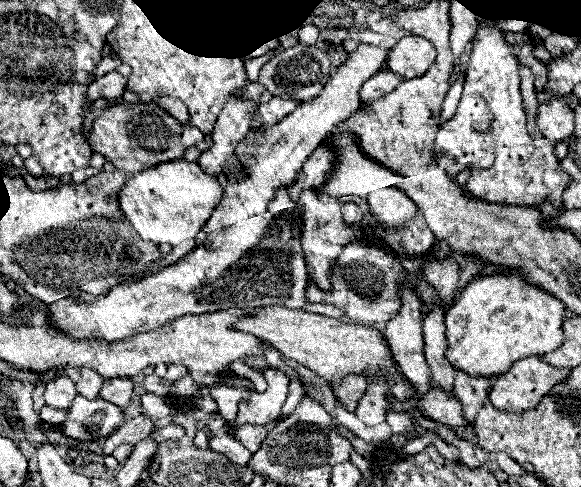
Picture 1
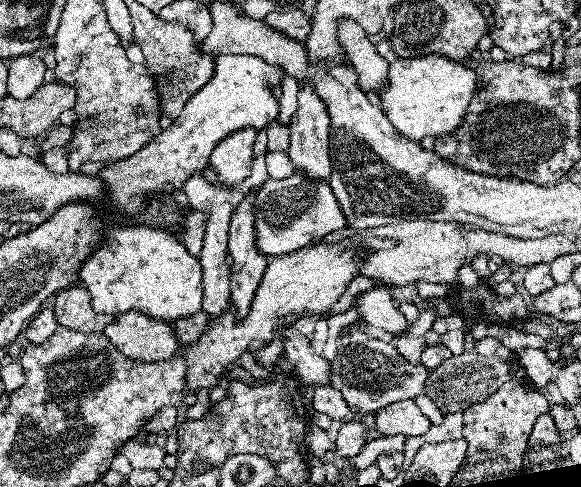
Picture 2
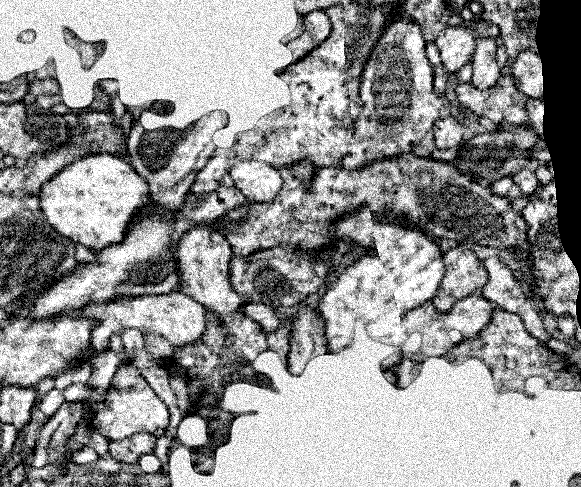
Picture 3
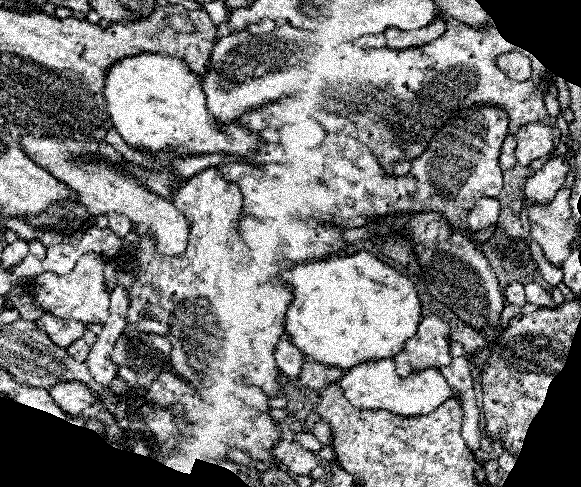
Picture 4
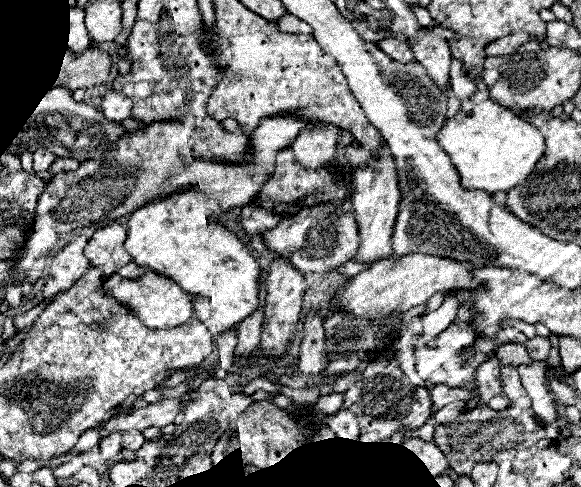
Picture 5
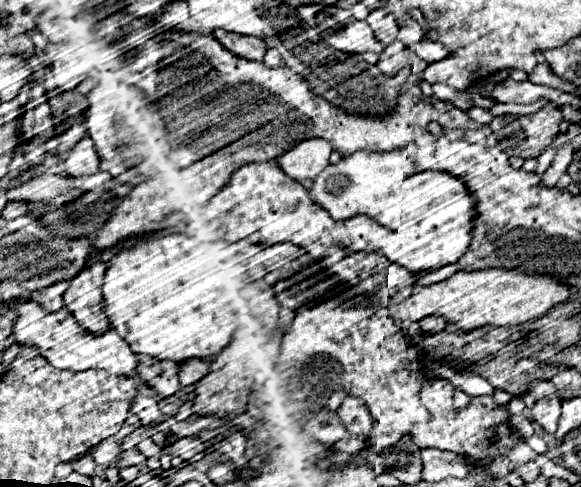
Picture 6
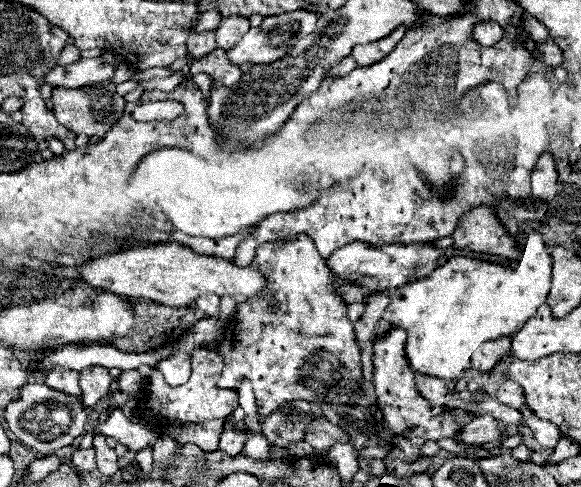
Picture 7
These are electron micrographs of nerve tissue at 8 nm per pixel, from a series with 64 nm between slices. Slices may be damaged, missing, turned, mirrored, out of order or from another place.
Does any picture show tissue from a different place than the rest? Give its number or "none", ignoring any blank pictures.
none

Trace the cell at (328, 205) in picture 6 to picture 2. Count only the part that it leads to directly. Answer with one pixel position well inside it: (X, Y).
(427, 95)

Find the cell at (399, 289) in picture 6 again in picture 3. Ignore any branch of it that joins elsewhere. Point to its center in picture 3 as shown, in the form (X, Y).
(300, 219)

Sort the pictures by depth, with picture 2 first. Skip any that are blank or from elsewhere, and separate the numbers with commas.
2, 1, 5, 3, 4, 7, 6

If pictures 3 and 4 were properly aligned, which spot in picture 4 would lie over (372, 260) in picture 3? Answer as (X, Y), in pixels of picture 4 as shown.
(370, 256)

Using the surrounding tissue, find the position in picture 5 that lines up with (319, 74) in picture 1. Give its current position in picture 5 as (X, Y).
(351, 13)

